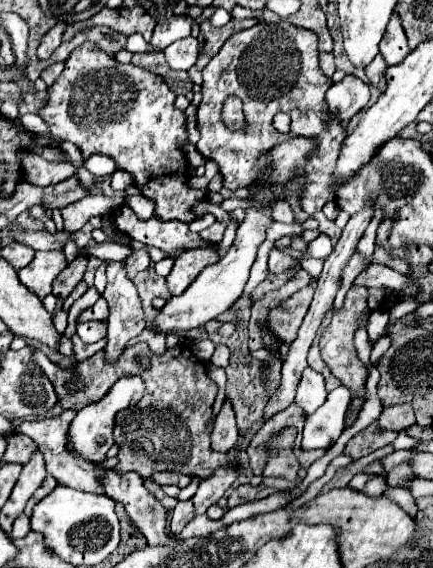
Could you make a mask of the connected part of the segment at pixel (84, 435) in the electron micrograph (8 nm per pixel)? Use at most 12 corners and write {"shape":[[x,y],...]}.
{"shape":[[125,375],[79,409],[69,451],[105,459],[121,409],[137,405],[143,379]]}

